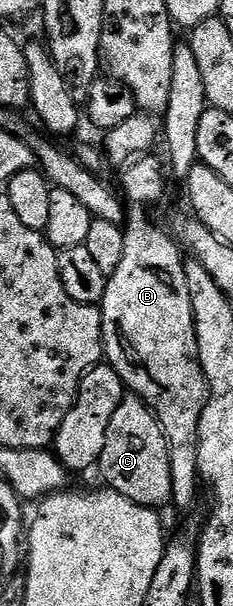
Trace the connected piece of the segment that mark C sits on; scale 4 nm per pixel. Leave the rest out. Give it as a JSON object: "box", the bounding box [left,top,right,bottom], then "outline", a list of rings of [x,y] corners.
{"box":[97,396,171,507],"outline":[[[124,396],[123,402],[117,407],[117,411],[109,423],[109,435],[105,435],[105,451],[101,451],[101,459],[97,469],[98,472],[103,472],[103,477],[107,480],[104,482],[110,488],[125,495],[133,503],[160,507],[159,505],[168,504],[171,501],[171,472],[169,471],[167,440],[155,413],[139,397]]]}

